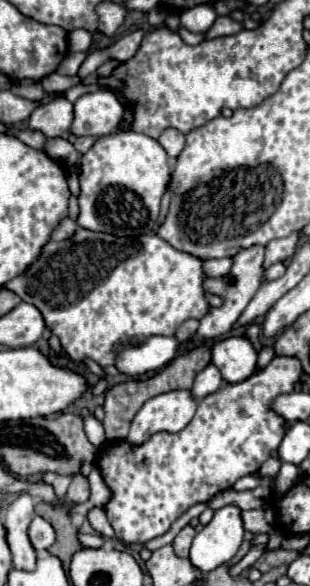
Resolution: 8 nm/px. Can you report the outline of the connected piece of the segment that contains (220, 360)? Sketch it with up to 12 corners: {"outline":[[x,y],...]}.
{"outline":[[247,336],[215,342],[211,362],[225,382],[241,382],[257,368]]}

